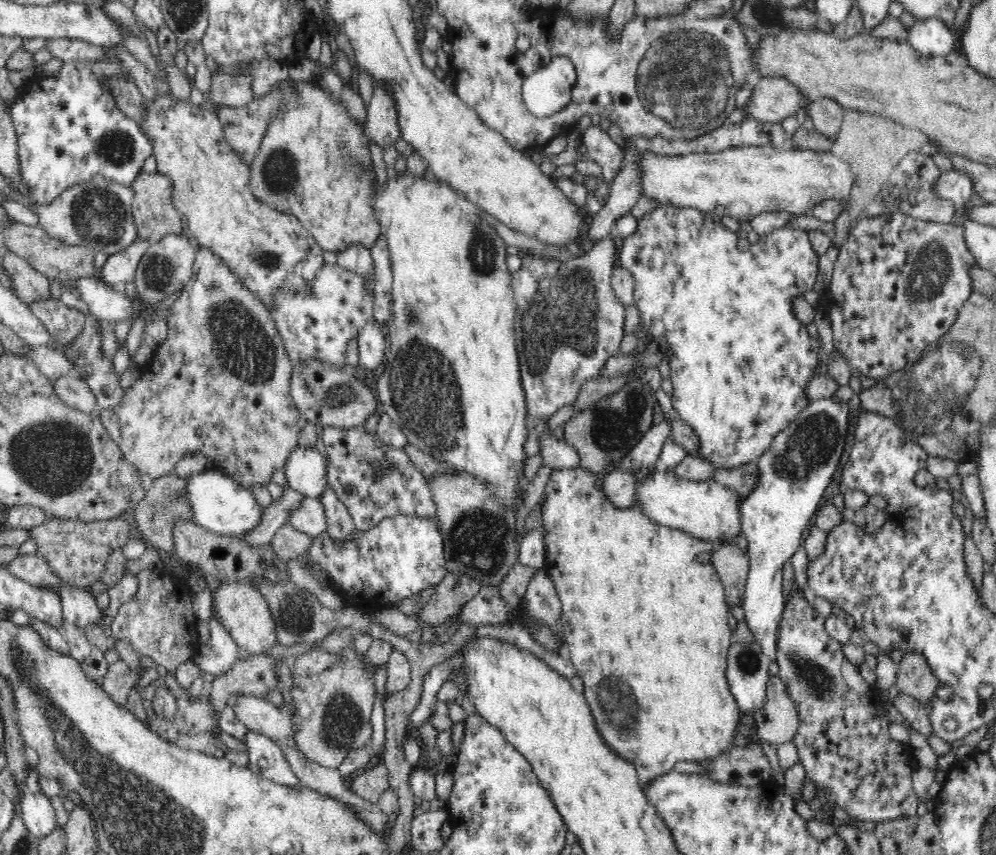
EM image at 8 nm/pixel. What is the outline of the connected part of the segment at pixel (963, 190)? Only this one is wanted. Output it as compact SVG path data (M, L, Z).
M954 168L941 173L934 182L934 196L944 201L952 201L956 206L968 204L974 185L968 173Z

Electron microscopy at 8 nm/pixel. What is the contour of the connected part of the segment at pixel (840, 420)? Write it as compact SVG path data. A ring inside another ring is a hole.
M818 399L809 402L809 406L806 409L800 410L798 412L798 416L791 419L790 422L786 424L786 427L774 436L774 440L770 442L770 448L766 448L766 450L758 456L758 459L755 460L755 468L758 469L758 475L756 476L754 490L752 490L746 497L740 498L738 502L740 527L742 527L744 536L748 541L747 554L750 559L749 570L745 582L744 598L741 605L745 611L744 623L748 625L750 633L754 634L754 643L758 644L759 648L762 649L762 653L764 653L766 658L770 660L776 659L776 631L778 630L778 622L780 622L783 616L785 604L784 596L782 595L782 566L784 566L786 562L790 562L790 558L796 554L798 546L803 543L804 534L809 528L808 522L812 520L814 512L818 510L818 504L820 504L820 500L822 500L822 494L824 494L824 490L826 490L828 483L832 480L832 476L834 476L834 472L836 472L836 468L838 468L838 464L840 464L840 459L843 456L842 452L844 452L844 446L846 446L846 438L848 438L848 430L850 430L850 421L848 421L848 416L850 416L850 408L846 403L839 403L832 399Z

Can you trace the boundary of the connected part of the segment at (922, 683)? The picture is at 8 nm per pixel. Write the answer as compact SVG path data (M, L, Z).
M906 652L898 665L895 683L899 690L927 704L939 682L922 653Z

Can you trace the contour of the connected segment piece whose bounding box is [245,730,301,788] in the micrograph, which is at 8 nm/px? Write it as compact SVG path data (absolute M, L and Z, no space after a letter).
M250 733L245 738L250 762L248 768L275 784L300 788L301 782L285 760L282 749L273 739Z

